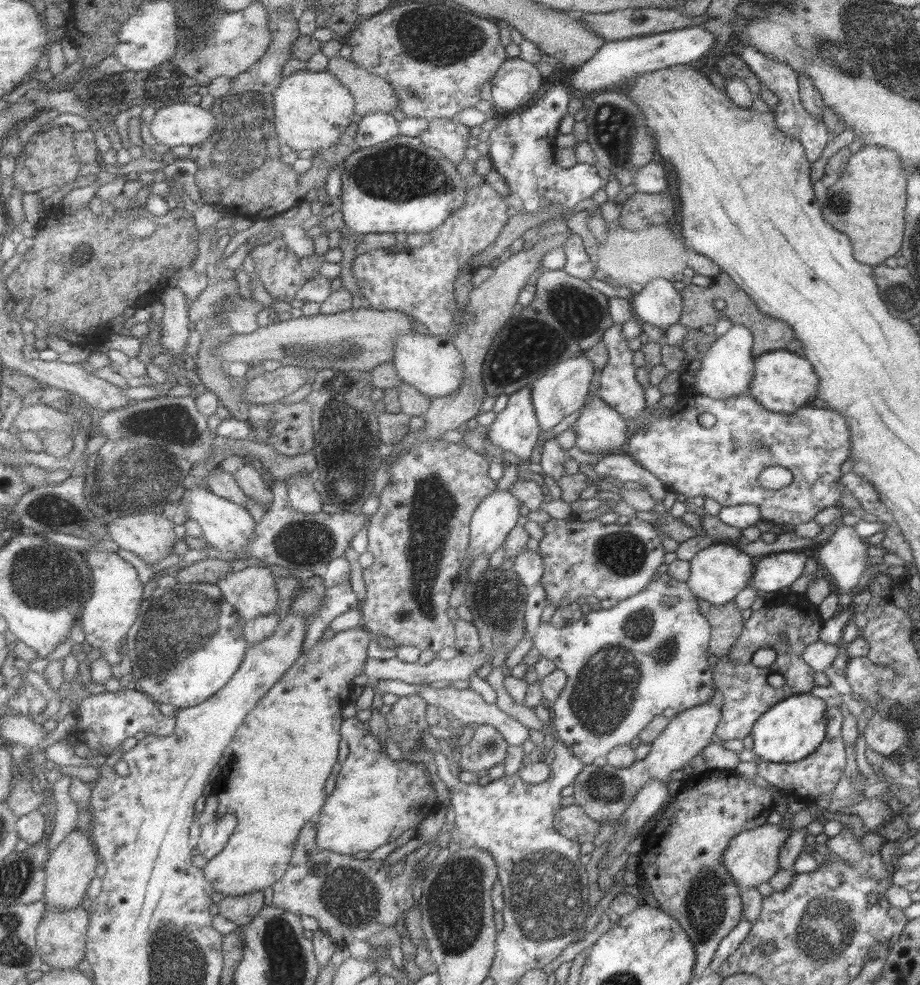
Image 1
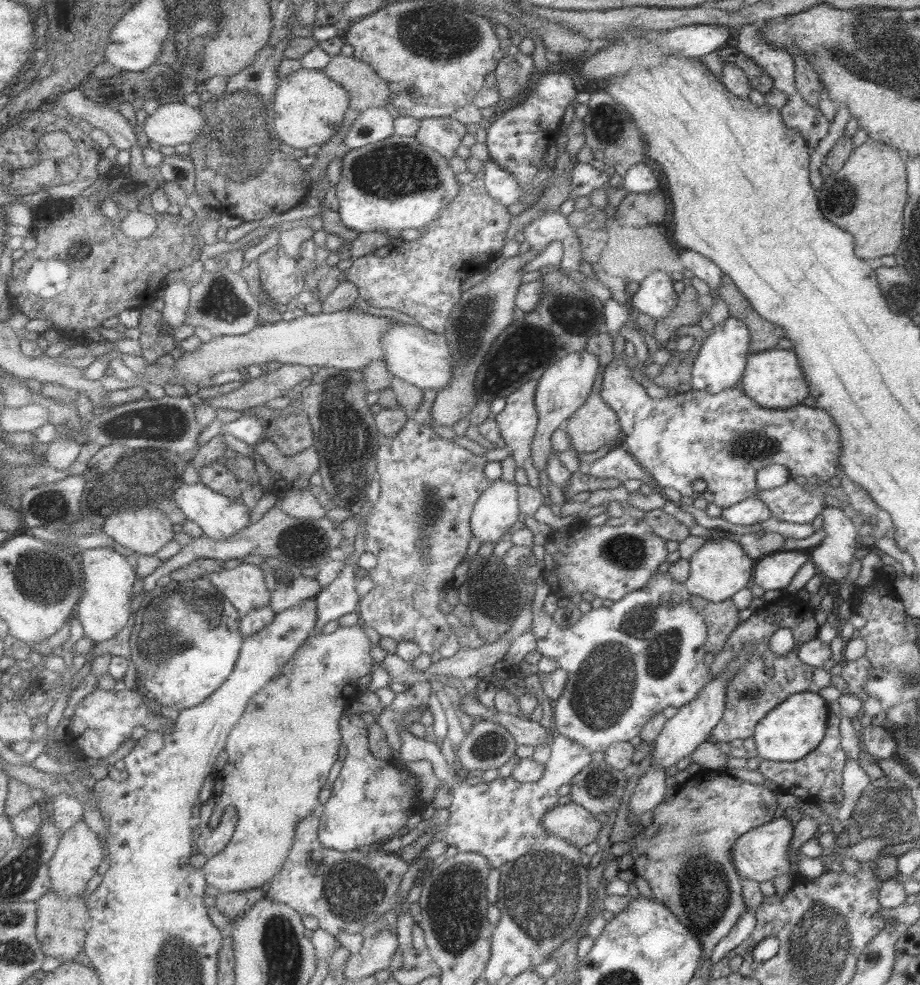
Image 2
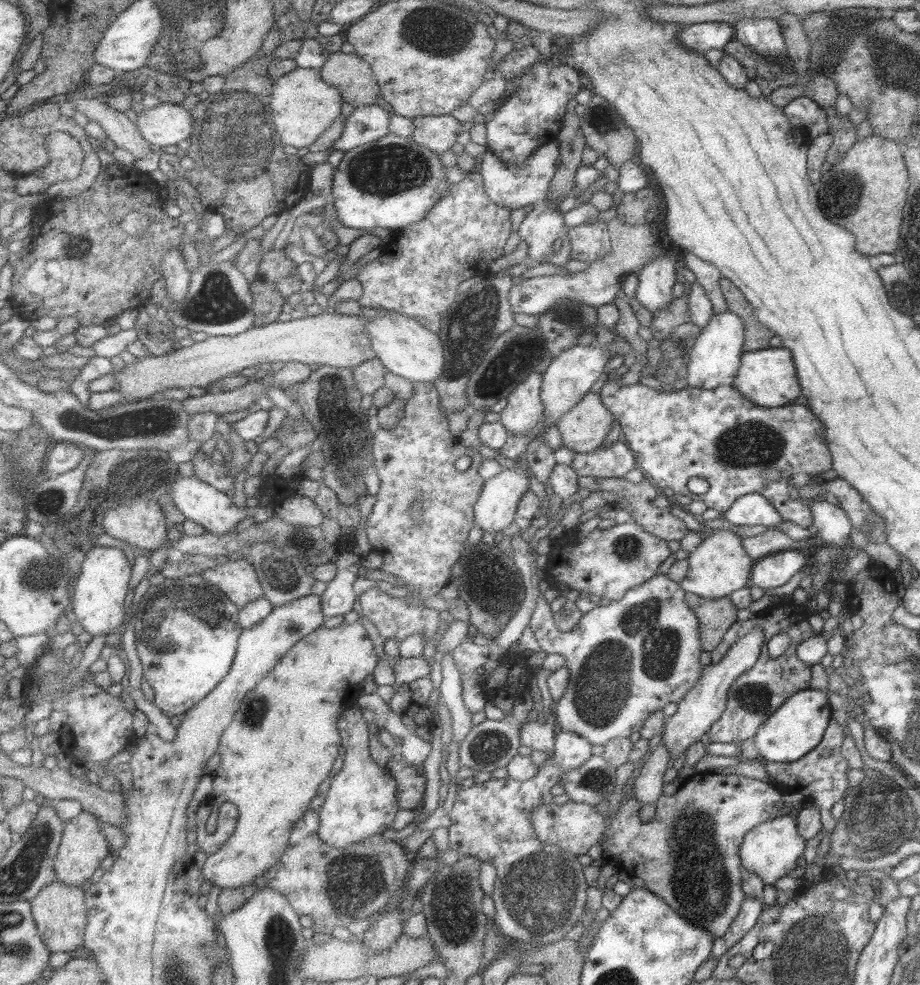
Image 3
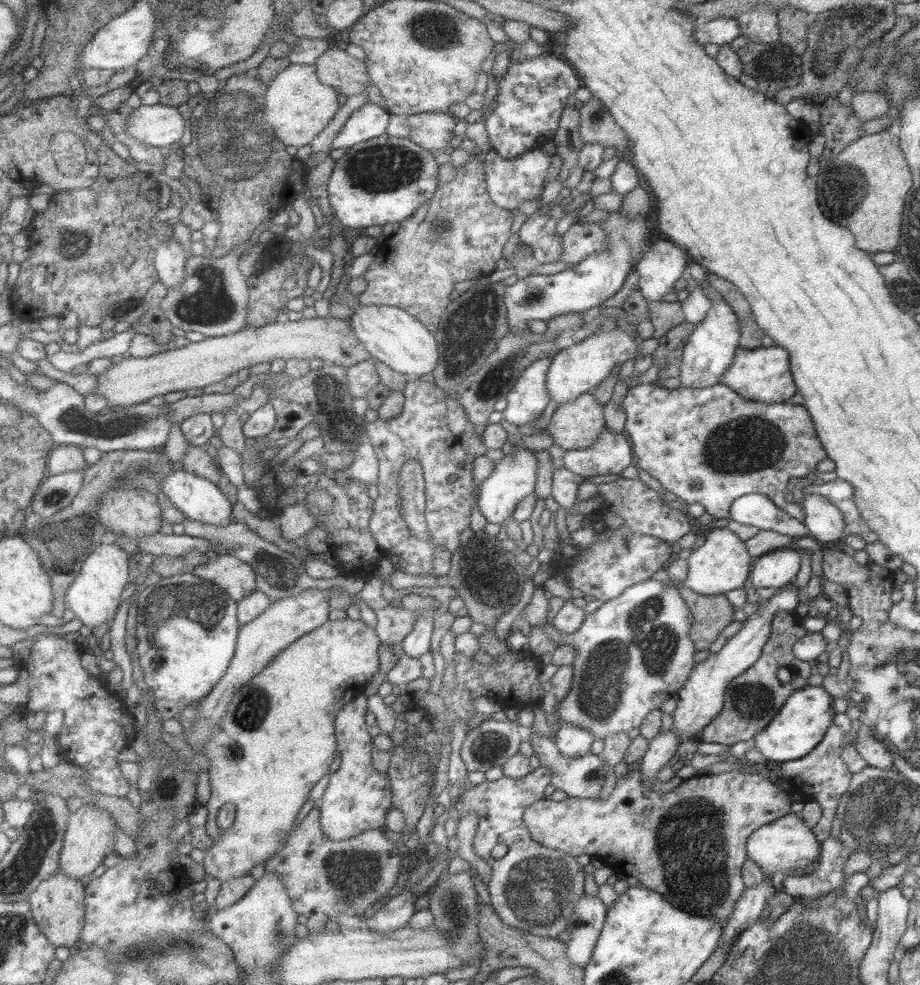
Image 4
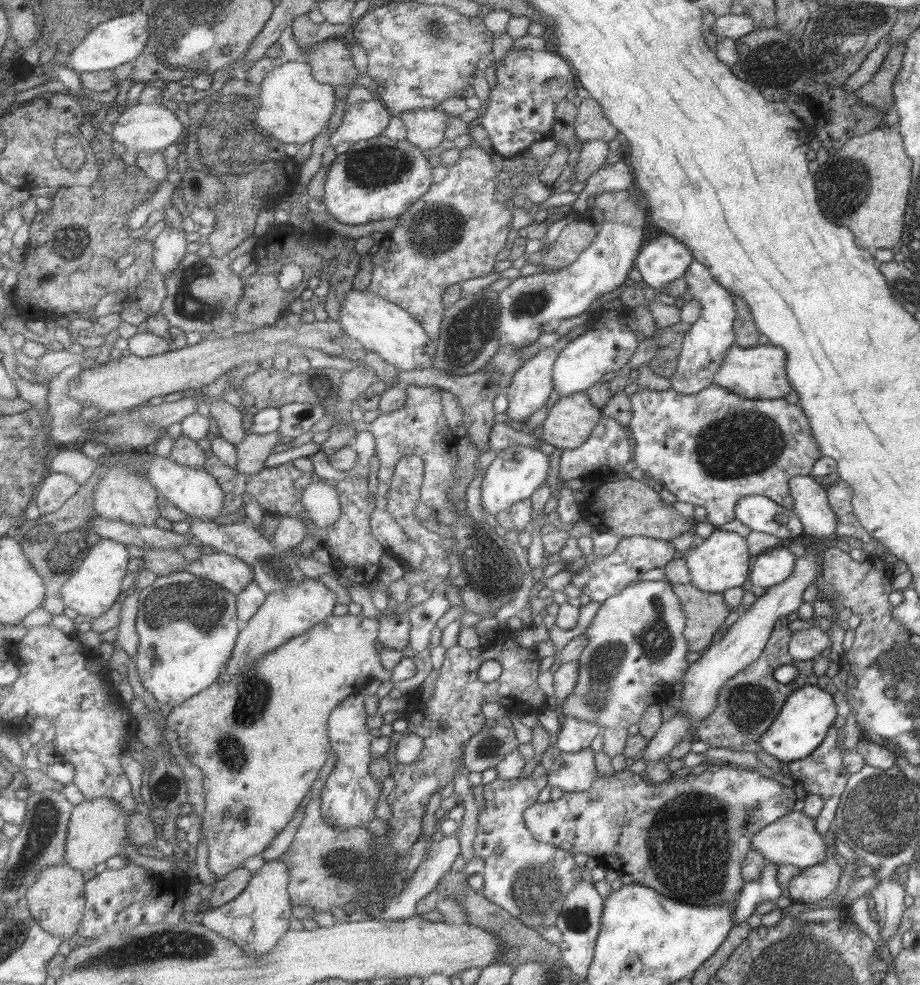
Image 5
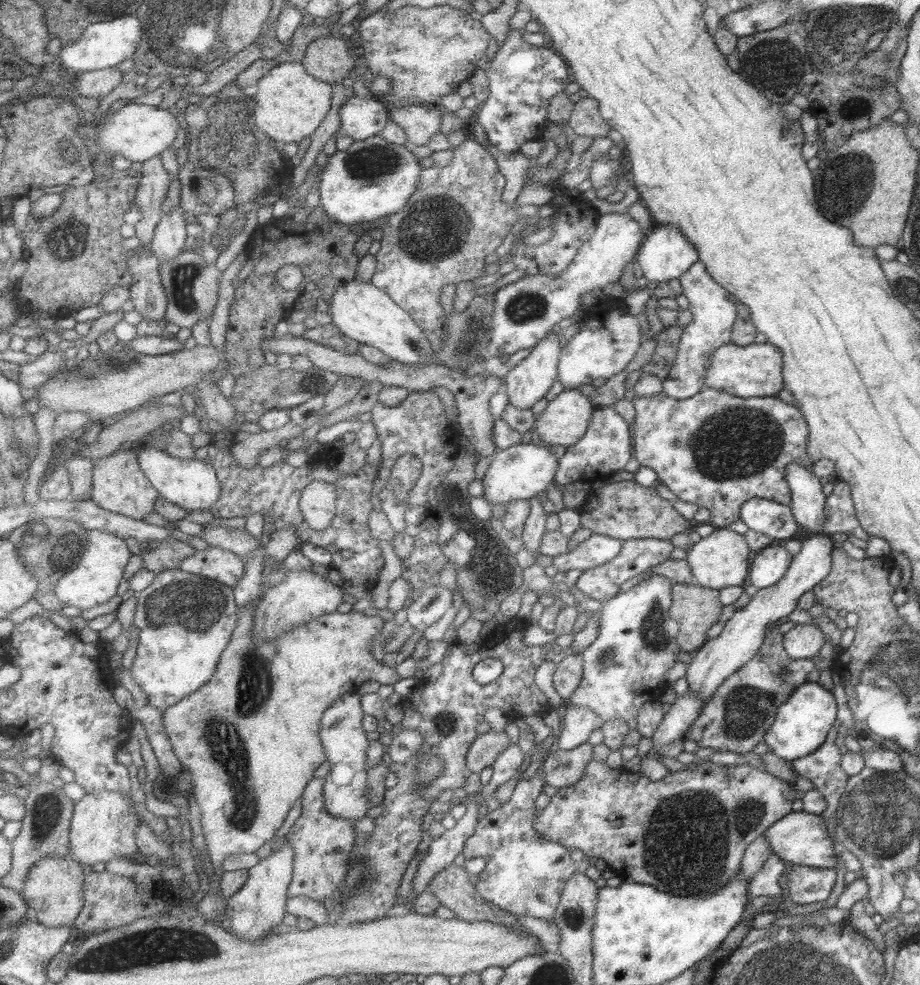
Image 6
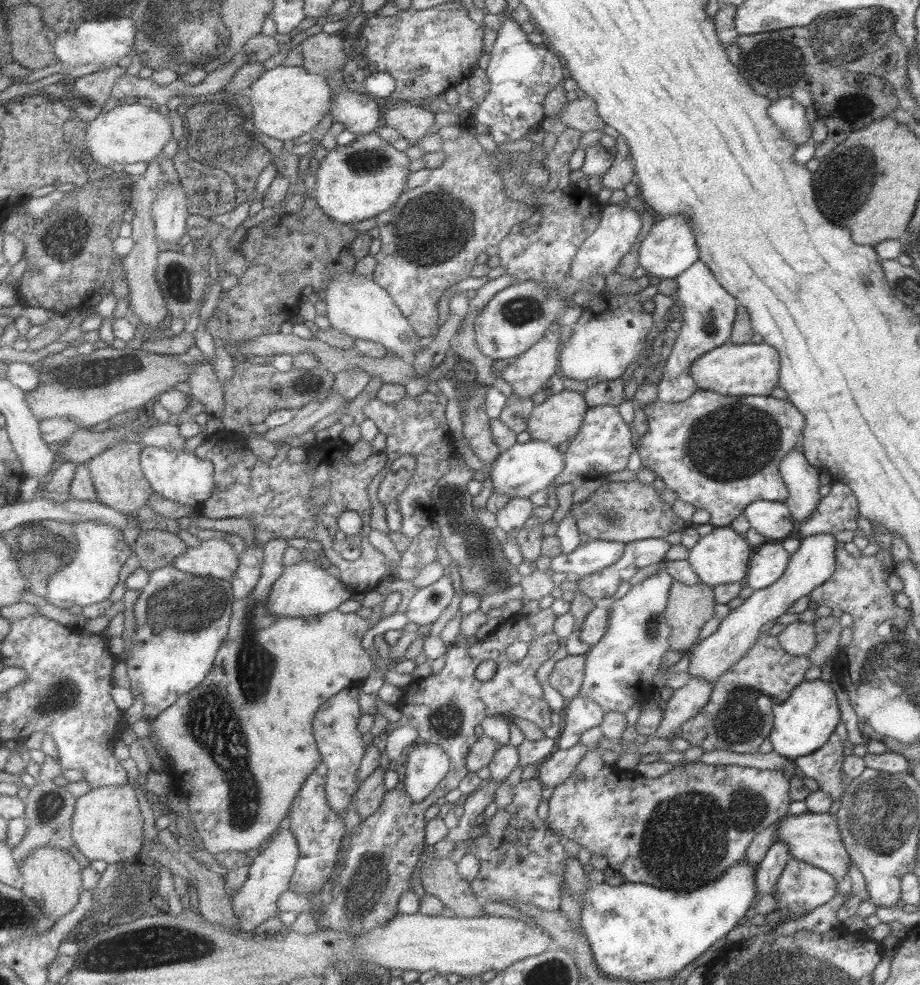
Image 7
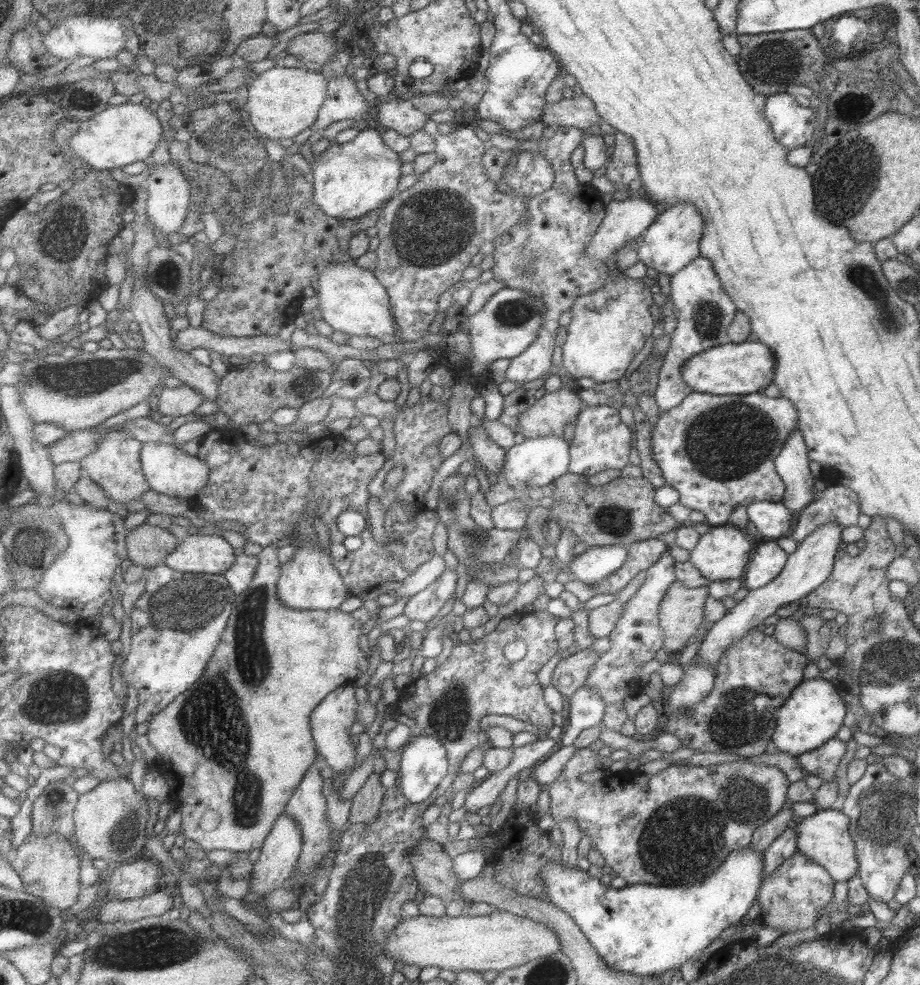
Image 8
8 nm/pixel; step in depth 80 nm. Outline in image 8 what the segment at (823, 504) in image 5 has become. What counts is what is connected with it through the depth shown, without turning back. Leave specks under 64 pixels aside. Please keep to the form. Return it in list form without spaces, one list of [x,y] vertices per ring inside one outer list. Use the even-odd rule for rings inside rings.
[[[795,426],[773,461],[774,469],[784,484],[780,501],[791,513],[800,513],[815,498],[811,488],[816,477],[811,475],[808,463],[807,447],[801,431]]]

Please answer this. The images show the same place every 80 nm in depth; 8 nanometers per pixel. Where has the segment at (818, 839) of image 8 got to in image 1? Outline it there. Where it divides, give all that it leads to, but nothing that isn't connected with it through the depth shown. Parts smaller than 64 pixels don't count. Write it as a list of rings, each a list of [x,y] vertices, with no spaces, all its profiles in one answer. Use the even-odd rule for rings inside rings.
[[[765,823],[751,830],[738,832],[728,842],[728,845],[721,851],[720,863],[725,867],[735,884],[745,889],[756,887],[762,882],[768,882],[769,878],[779,870],[777,851],[788,837],[789,829],[781,829],[781,827]]]

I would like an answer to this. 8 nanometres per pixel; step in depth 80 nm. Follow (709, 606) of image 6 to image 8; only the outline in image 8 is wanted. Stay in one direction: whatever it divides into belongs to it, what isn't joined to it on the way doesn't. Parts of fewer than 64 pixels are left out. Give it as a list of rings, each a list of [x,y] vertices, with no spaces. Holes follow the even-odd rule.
[[[675,579],[659,603],[658,623],[663,633],[663,648],[668,652],[683,649],[701,624],[708,586],[687,588]]]

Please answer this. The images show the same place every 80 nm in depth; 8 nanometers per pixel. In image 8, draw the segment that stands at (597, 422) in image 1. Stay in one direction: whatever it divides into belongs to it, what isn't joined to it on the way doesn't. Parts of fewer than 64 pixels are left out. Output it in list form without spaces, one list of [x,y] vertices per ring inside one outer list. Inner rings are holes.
[[[560,388],[545,393],[540,399],[529,399],[524,413],[518,415],[519,422],[515,432],[525,439],[539,436],[562,436],[565,425],[576,420],[582,400],[576,390]]]

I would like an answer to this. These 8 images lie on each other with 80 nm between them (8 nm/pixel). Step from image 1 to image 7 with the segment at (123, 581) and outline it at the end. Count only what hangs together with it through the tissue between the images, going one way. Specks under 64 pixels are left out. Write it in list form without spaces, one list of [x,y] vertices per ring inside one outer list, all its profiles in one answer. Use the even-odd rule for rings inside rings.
[[[73,522],[80,547],[73,562],[62,566],[51,578],[47,602],[59,608],[89,606],[111,598],[115,586],[121,582],[123,564],[134,554],[133,547],[125,541],[120,528],[100,522]]]

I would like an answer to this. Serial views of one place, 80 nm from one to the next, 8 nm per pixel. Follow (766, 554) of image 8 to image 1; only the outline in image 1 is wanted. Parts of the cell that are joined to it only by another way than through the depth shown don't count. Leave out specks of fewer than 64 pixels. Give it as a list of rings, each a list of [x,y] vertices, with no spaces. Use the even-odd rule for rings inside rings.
[[[781,551],[763,555],[754,568],[752,587],[775,596],[788,590],[803,573],[803,563],[807,556],[796,551]]]

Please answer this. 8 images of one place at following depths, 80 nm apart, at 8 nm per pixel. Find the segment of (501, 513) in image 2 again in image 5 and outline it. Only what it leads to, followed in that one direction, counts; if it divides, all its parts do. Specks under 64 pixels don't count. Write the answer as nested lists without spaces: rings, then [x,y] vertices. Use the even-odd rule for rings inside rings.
[[[508,446],[497,452],[496,459],[482,475],[482,507],[495,517],[500,512],[509,511],[512,504],[530,498],[534,490],[545,481],[549,470],[549,456],[542,454],[538,448]]]

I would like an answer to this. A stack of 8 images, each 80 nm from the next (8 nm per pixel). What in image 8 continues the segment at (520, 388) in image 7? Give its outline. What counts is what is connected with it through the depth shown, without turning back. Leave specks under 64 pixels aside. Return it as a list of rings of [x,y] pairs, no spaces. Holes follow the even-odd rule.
[[[571,126],[555,127],[555,134],[550,139],[545,137],[539,139],[519,140],[518,148],[501,150],[492,146],[487,147],[484,156],[484,166],[487,176],[497,184],[499,192],[506,192],[503,182],[503,168],[506,167],[507,161],[519,152],[533,152],[541,155],[552,167],[554,180],[552,186],[541,194],[537,194],[529,199],[523,220],[519,220],[517,225],[513,225],[507,233],[495,240],[494,266],[491,268],[493,278],[501,280],[507,288],[525,289],[529,291],[543,306],[543,323],[541,330],[537,333],[537,338],[521,355],[510,359],[508,367],[504,372],[506,380],[511,382],[531,382],[541,378],[549,368],[551,368],[551,354],[553,354],[553,342],[555,342],[555,332],[557,332],[557,318],[563,310],[571,309],[574,300],[583,294],[593,292],[605,282],[608,276],[605,264],[595,261],[595,259],[585,259],[585,248],[589,244],[589,240],[593,238],[595,230],[599,228],[603,216],[605,216],[605,207],[602,202],[602,194],[597,192],[591,185],[580,184],[577,182],[574,174],[574,168],[569,163],[569,155],[577,146],[582,144],[584,132]]]

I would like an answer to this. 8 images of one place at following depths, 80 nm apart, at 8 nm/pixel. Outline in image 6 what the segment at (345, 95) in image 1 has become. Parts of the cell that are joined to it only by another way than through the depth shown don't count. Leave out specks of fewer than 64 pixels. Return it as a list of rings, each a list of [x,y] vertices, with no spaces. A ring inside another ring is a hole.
[[[303,62],[276,64],[255,87],[257,126],[280,144],[301,142],[313,136],[321,122],[327,118],[333,100],[333,86],[325,80],[311,76]]]

